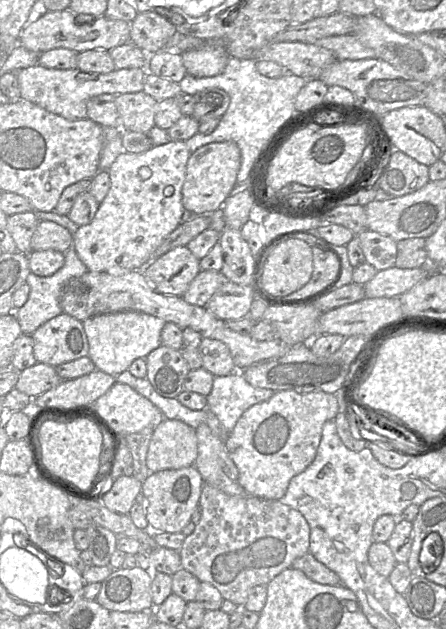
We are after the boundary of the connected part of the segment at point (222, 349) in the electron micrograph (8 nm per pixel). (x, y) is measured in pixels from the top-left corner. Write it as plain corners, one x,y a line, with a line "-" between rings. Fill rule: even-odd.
203,338
199,347
202,367
214,376
226,376
236,371
228,346
216,339

